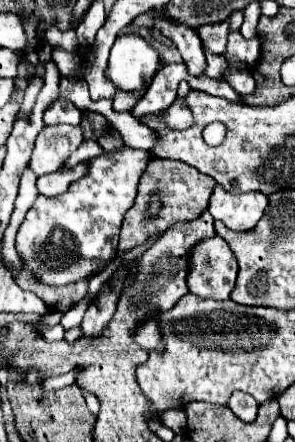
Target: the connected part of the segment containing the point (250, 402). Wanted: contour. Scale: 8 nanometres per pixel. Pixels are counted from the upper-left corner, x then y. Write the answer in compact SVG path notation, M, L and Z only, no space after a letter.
M234 393L232 399L230 399L230 403L228 403L228 407L232 409L232 413L236 417L240 417L246 423L250 423L252 419L256 419L258 403L252 397L248 397L246 393Z

